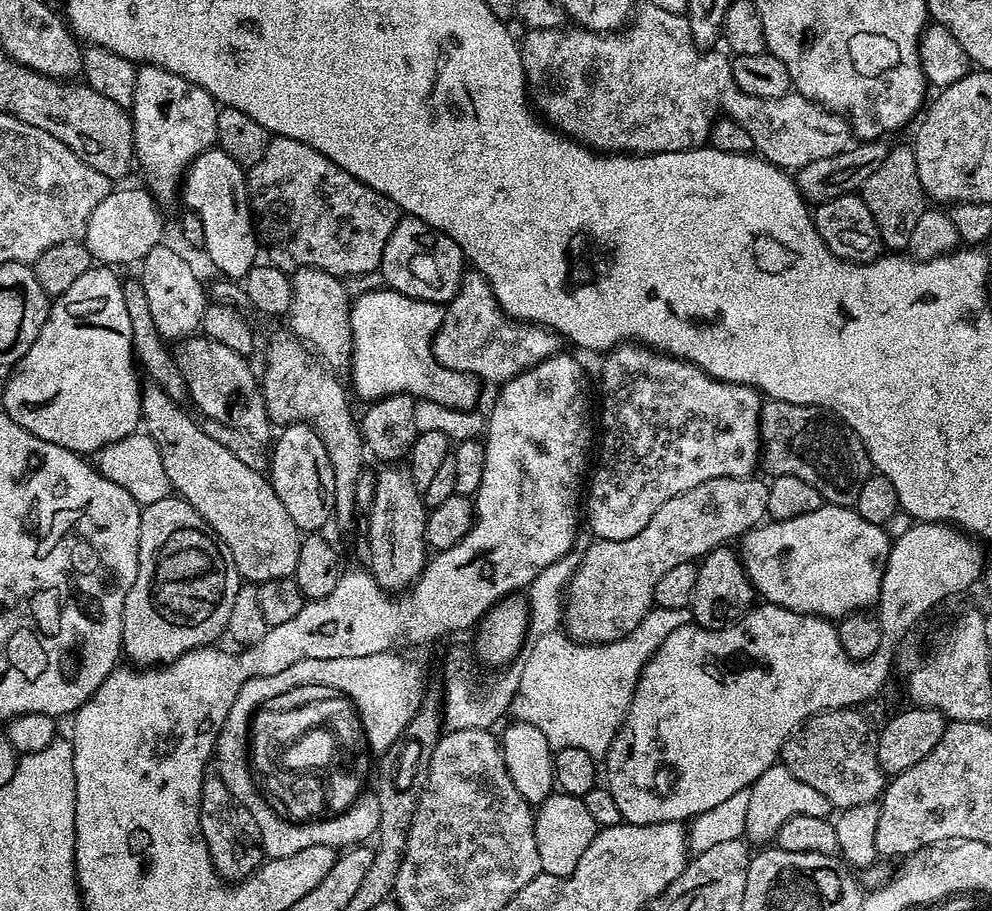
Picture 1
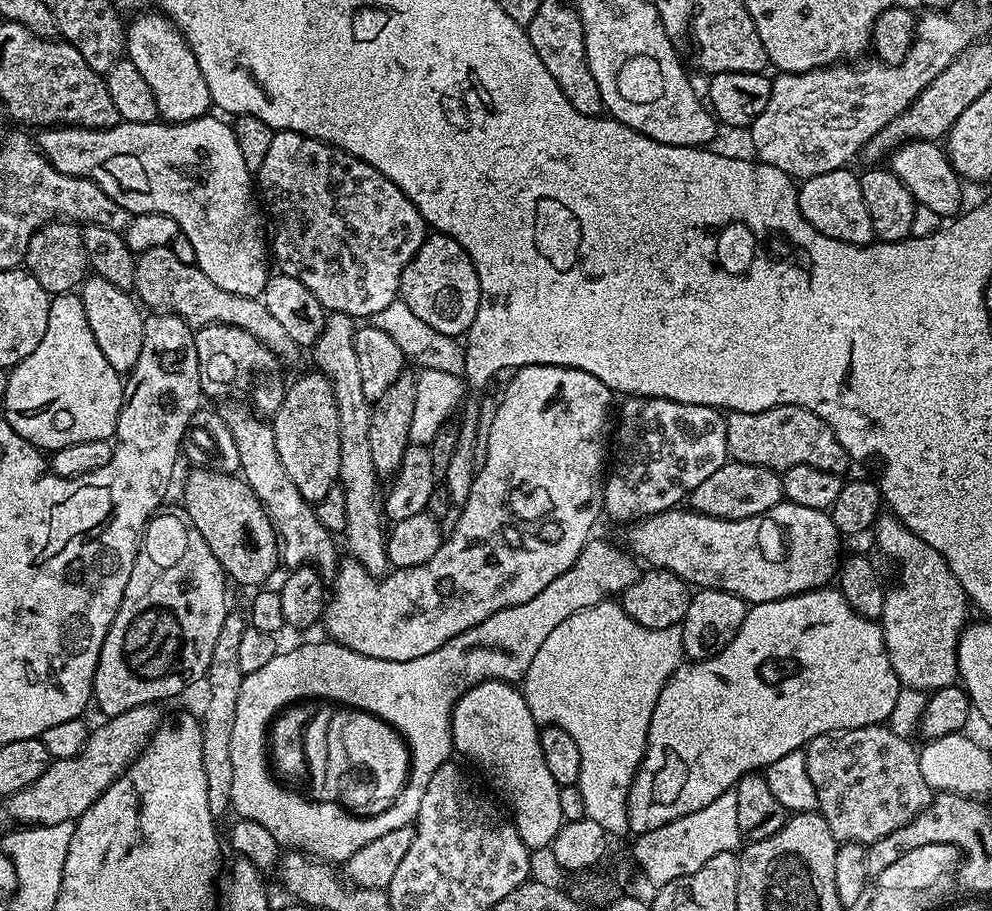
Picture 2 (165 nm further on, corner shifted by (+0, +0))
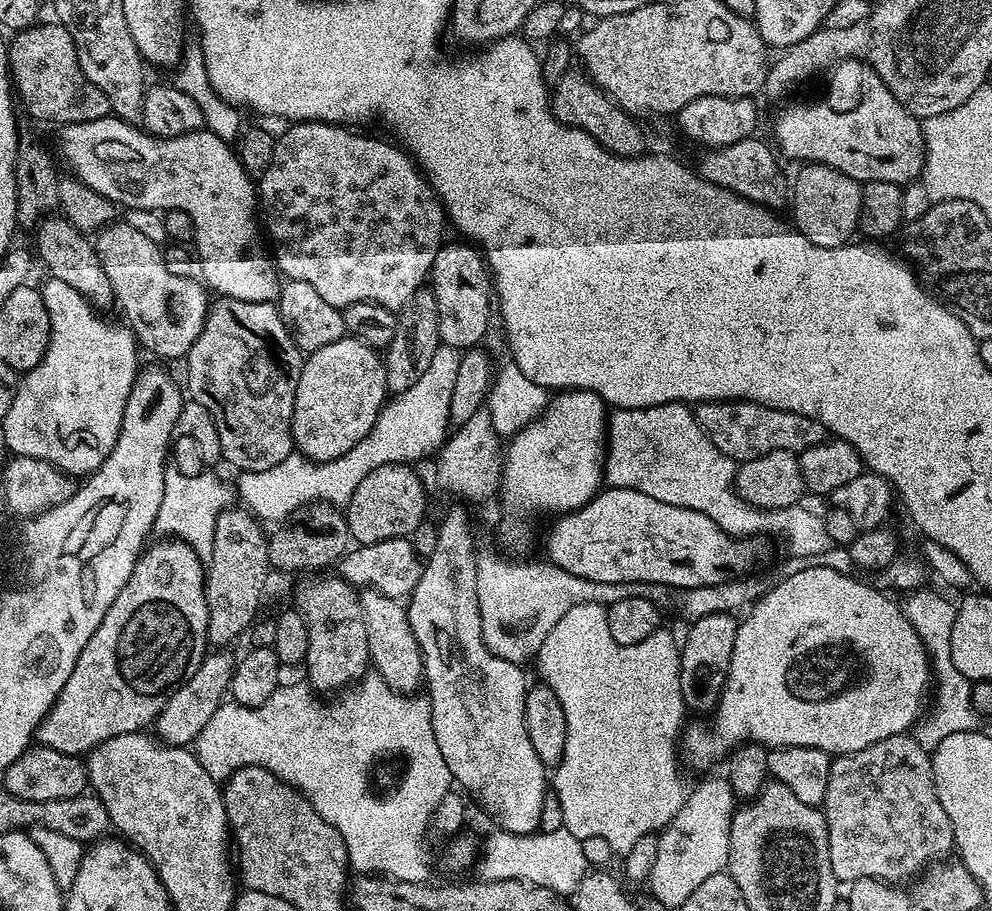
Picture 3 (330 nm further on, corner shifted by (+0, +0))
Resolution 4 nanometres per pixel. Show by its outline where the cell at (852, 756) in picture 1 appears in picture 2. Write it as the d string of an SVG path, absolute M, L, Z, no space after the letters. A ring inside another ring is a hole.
M887 723L858 726L854 730L834 730L818 734L803 749L806 772L814 782L814 794L818 794L818 811L826 818L834 838L840 844L863 844L865 846L894 834L906 826L926 806L932 803L934 790L922 778L920 753L911 739L894 734Z

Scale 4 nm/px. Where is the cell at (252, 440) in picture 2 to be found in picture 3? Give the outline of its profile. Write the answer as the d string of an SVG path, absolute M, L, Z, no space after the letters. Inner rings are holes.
M328 574L317 575L320 576L317 580L308 580L300 588L300 596L304 599L302 611L310 634L310 650L306 661L308 677L306 680L317 693L332 692L331 694L336 694L355 684L361 676L369 671L370 657L368 639L366 638L366 622L362 622L362 606L357 589L340 579L339 575L324 575Z

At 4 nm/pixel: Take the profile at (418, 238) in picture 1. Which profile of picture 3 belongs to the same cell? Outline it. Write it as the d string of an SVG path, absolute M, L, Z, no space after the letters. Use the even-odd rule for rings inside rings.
M448 242L441 246L430 273L430 287L440 315L441 345L457 350L474 348L481 343L490 314L489 297L494 290L485 257L471 243L462 243Z

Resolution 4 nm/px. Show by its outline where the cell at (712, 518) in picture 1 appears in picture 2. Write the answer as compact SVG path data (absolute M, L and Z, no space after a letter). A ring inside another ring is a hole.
M727 462L691 492L691 511L713 516L715 520L754 518L784 500L780 477L781 473L770 468Z

